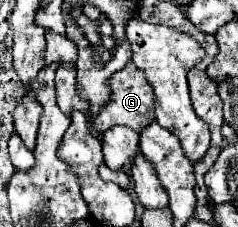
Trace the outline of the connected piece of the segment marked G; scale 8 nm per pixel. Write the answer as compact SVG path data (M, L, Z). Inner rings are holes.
M133 62L127 64L127 68L115 72L111 78L109 78L109 84L111 84L111 100L107 104L107 108L103 108L97 116L95 116L95 130L99 132L105 132L117 124L123 124L123 126L131 126L133 130L141 132L143 128L147 128L153 120L155 120L155 102L153 102L153 88L151 84L147 82L143 70L135 68Z

